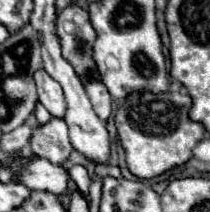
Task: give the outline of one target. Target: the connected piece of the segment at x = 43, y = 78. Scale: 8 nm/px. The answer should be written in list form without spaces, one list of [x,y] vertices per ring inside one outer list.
[[[38,71],[34,75],[36,85],[38,85],[38,97],[40,103],[48,109],[48,113],[56,119],[64,119],[66,115],[66,97],[62,93],[62,87],[46,73],[46,71]]]

